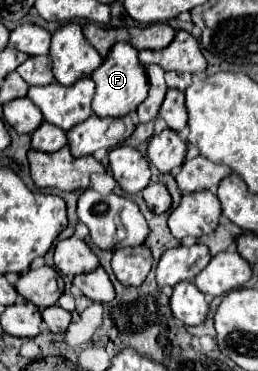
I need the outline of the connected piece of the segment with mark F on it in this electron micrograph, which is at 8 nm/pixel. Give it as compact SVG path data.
M130 42L114 44L110 54L104 58L102 66L98 66L98 70L94 70L92 80L96 82L96 94L92 100L92 110L100 118L104 118L104 116L110 116L110 118L126 116L132 110L136 110L138 104L148 94L146 70L138 60L138 50L134 46L130 46Z

